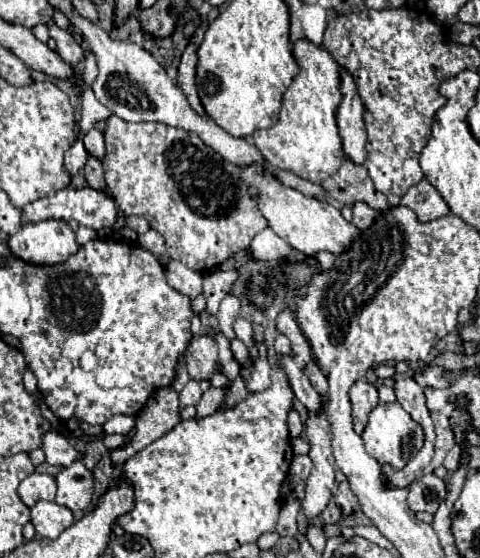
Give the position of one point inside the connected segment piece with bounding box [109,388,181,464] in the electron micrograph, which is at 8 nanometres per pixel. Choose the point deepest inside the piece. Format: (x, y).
(161, 413)

